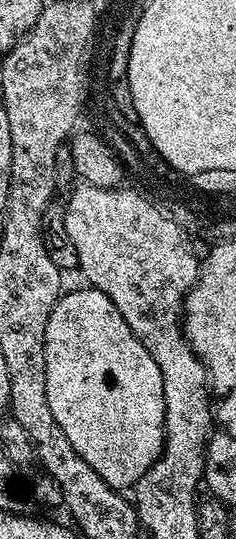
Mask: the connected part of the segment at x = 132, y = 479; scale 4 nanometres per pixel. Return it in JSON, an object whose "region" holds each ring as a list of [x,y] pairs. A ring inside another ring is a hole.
{"region":[[[82,286],[74,292],[66,291],[57,305],[51,310],[51,318],[47,318],[47,334],[45,335],[45,357],[47,358],[47,406],[51,406],[51,414],[55,414],[55,422],[59,422],[63,434],[71,446],[75,446],[75,454],[103,478],[112,488],[118,490],[132,489],[140,476],[147,474],[147,470],[157,461],[162,448],[165,446],[165,399],[163,398],[163,374],[159,374],[159,366],[155,366],[155,360],[147,350],[143,350],[143,342],[135,338],[131,326],[123,322],[123,314],[115,310],[115,302],[107,298],[107,294],[100,292],[98,288]]]}

